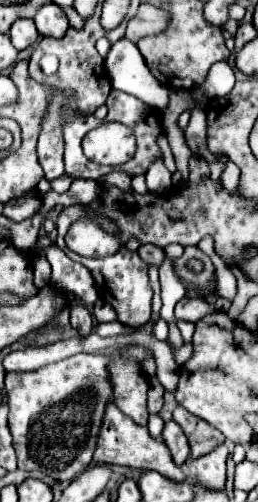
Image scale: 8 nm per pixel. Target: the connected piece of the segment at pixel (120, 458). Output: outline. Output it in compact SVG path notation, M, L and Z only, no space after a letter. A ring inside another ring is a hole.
M112 401L106 407L106 417L104 417L100 435L98 435L98 447L94 451L94 461L106 463L106 465L128 465L128 467L136 467L136 469L154 469L154 471L158 471L174 481L186 479L184 473L178 469L178 465L174 465L168 447L162 441L152 439L146 427L136 425Z

